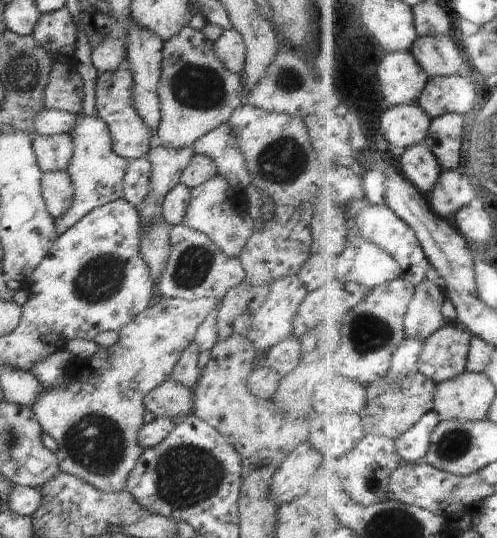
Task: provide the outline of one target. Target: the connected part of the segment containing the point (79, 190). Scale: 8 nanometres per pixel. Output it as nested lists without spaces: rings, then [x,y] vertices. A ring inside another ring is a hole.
[[[83,112],[76,115],[76,126],[69,134],[74,144],[72,160],[66,168],[74,186],[74,198],[64,216],[55,220],[56,234],[64,234],[78,220],[86,216],[93,208],[122,198],[124,175],[129,161],[118,156],[113,150],[112,136],[107,124],[98,116],[86,116]]]

